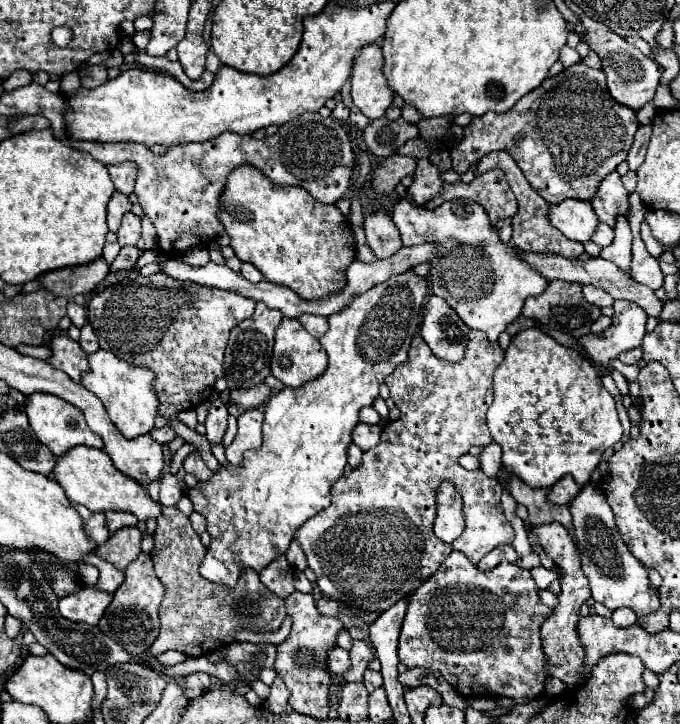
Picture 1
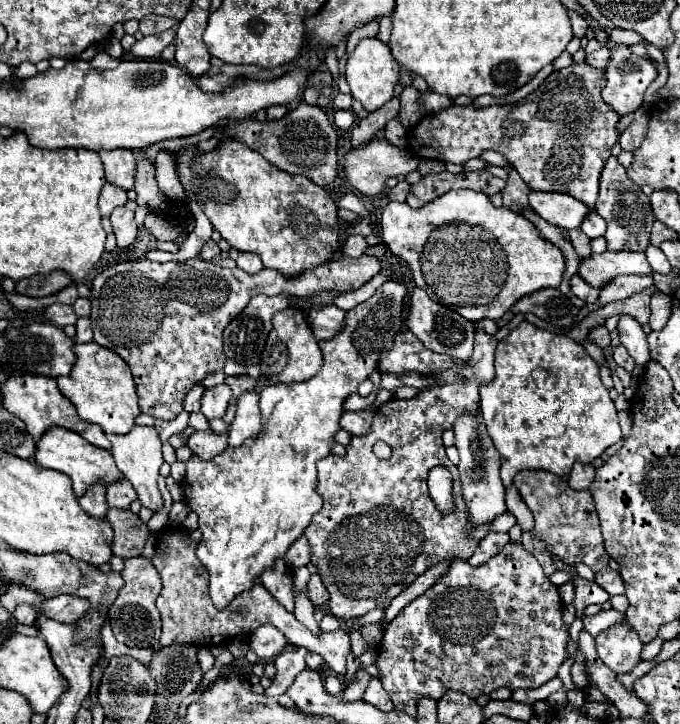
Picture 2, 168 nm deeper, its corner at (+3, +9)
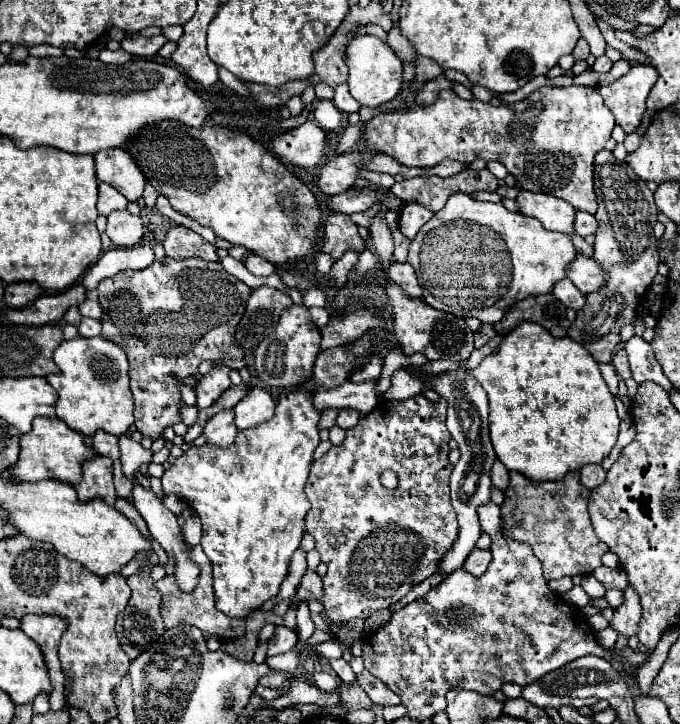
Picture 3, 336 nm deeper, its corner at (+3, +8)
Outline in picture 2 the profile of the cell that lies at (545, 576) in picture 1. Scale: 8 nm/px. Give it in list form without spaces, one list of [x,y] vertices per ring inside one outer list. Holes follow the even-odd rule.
[[[521,471],[515,475],[513,483],[519,489],[525,505],[531,509],[535,519],[533,531],[529,533],[523,531],[521,543],[527,551],[535,555],[547,577],[555,571],[553,557],[565,561],[571,567],[575,567],[577,563],[585,563],[595,573],[607,569],[609,555],[605,553],[603,547],[599,519],[589,491],[569,489],[565,477],[553,475],[549,471]]]

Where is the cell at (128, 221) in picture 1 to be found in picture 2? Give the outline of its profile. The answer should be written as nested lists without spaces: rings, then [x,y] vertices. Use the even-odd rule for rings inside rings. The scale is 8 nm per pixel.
[[[117,207],[109,219],[113,225],[113,233],[117,237],[117,247],[119,249],[129,247],[137,239],[137,223],[133,211],[127,207]]]

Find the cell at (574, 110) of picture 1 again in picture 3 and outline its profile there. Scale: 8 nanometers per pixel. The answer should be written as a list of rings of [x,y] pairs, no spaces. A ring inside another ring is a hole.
[[[545,86],[545,88],[539,88],[535,90],[529,98],[521,100],[521,102],[515,102],[515,104],[505,104],[505,106],[493,106],[493,104],[483,104],[479,100],[463,100],[459,98],[453,90],[443,90],[437,98],[435,104],[431,106],[417,106],[413,104],[409,112],[403,112],[405,106],[401,106],[397,112],[393,114],[381,114],[377,118],[373,118],[371,122],[365,124],[365,140],[367,140],[367,146],[375,146],[377,152],[383,152],[383,154],[389,154],[391,158],[395,158],[397,162],[405,164],[405,166],[421,166],[421,168],[431,168],[439,162],[443,162],[445,158],[451,158],[451,160],[459,160],[459,162],[473,162],[477,158],[483,158],[483,160],[497,160],[501,164],[505,164],[505,168],[515,176],[517,184],[525,190],[531,190],[531,192],[543,192],[543,194],[555,194],[555,196],[561,196],[563,200],[567,200],[569,204],[573,204],[577,210],[585,210],[589,214],[595,214],[597,210],[597,198],[595,198],[595,192],[593,192],[593,158],[595,154],[605,148],[605,142],[611,138],[611,130],[615,126],[615,118],[611,114],[611,110],[605,106],[601,94],[593,88],[593,86],[567,86],[567,88],[551,88],[551,86]]]

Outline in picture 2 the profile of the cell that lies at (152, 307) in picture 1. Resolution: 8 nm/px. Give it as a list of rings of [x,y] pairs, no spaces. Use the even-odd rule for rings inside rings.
[[[361,255],[357,259],[353,257],[335,257],[333,261],[327,261],[325,265],[319,265],[317,269],[309,269],[297,277],[285,277],[283,273],[275,269],[261,269],[255,275],[249,275],[235,269],[223,269],[215,263],[207,263],[201,259],[187,259],[187,261],[169,261],[169,263],[153,263],[147,259],[133,259],[123,261],[119,265],[107,267],[101,275],[93,279],[91,285],[91,323],[95,333],[95,343],[113,349],[117,355],[121,355],[127,365],[131,367],[137,395],[139,395],[139,407],[145,415],[151,415],[155,419],[171,421],[183,411],[183,399],[185,393],[197,383],[203,381],[207,373],[219,371],[225,365],[225,353],[223,353],[223,329],[231,323],[233,317],[237,317],[247,303],[251,301],[251,293],[259,295],[291,295],[291,297],[307,297],[309,293],[321,293],[321,289],[337,289],[339,293],[355,291],[363,287],[367,281],[371,281],[377,273],[383,273],[383,263],[371,255]]]

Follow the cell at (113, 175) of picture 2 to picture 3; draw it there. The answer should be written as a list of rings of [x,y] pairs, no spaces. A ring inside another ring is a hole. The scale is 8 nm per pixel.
[[[123,148],[101,150],[95,154],[97,178],[117,188],[129,202],[137,202],[143,194],[145,176],[129,152]]]

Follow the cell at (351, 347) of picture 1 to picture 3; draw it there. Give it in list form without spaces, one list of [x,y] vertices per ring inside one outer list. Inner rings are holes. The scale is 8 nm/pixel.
[[[363,334],[359,340],[349,342],[349,344],[345,344],[345,346],[321,350],[319,356],[317,356],[315,368],[313,368],[313,376],[311,376],[305,384],[297,386],[295,390],[279,394],[277,406],[275,406],[275,416],[273,416],[269,422],[257,426],[257,430],[243,430],[243,432],[239,432],[237,438],[235,438],[235,442],[233,442],[229,448],[225,448],[225,450],[217,450],[215,446],[209,446],[209,444],[191,446],[181,458],[175,460],[175,464],[173,464],[169,470],[165,470],[165,474],[163,474],[163,478],[161,478],[161,480],[163,480],[163,490],[165,490],[165,494],[167,494],[167,492],[173,492],[173,494],[185,498],[185,502],[187,502],[187,504],[197,512],[197,516],[201,518],[201,524],[203,524],[201,546],[203,546],[203,552],[207,554],[207,558],[209,558],[211,564],[213,564],[215,602],[217,602],[217,610],[221,610],[223,614],[227,614],[227,616],[231,616],[231,618],[245,618],[251,610],[261,608],[263,602],[267,602],[269,598],[277,596],[279,586],[281,586],[281,582],[283,582],[285,576],[287,576],[289,560],[291,560],[293,552],[295,552],[295,550],[299,548],[299,544],[301,544],[301,538],[303,538],[303,532],[305,532],[305,514],[311,510],[311,502],[307,500],[307,496],[305,496],[303,490],[305,490],[305,482],[307,482],[307,476],[309,476],[309,466],[311,466],[311,462],[313,462],[313,452],[315,452],[315,448],[317,448],[319,442],[321,442],[321,438],[319,438],[319,418],[321,418],[321,412],[313,406],[313,396],[315,396],[319,390],[333,390],[333,388],[339,388],[343,382],[351,380],[353,372],[361,366],[361,360],[363,360],[363,358],[369,358],[371,354],[373,354],[373,336],[371,336],[371,334]]]

